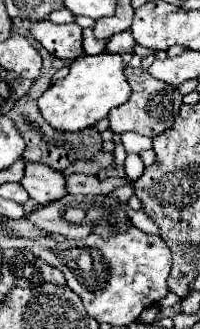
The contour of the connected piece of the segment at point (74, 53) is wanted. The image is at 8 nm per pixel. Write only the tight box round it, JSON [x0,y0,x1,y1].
[31,19,83,59]

